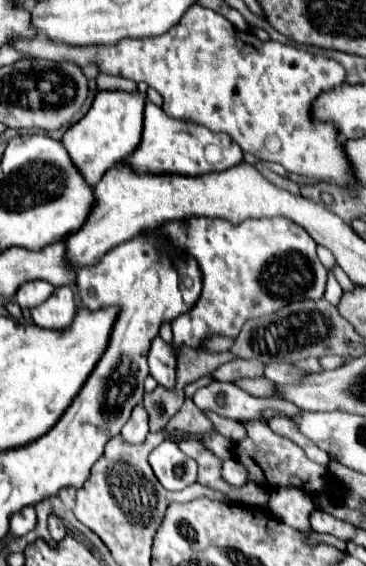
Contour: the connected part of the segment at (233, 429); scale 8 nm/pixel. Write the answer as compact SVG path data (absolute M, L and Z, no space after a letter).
M203 411L203 413L213 423L215 431L221 433L223 437L229 437L233 443L237 443L237 441L241 441L241 437L245 437L245 429L241 427L239 421L229 419L229 417L221 417L215 411Z

